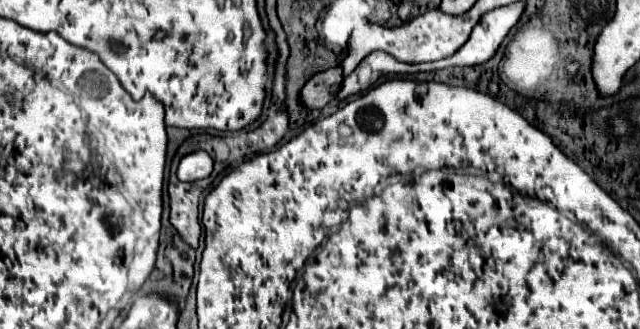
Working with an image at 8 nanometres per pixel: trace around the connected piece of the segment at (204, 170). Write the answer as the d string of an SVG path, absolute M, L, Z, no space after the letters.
M193 151L181 159L177 175L181 181L197 181L209 177L211 171L213 171L211 155L205 151Z

